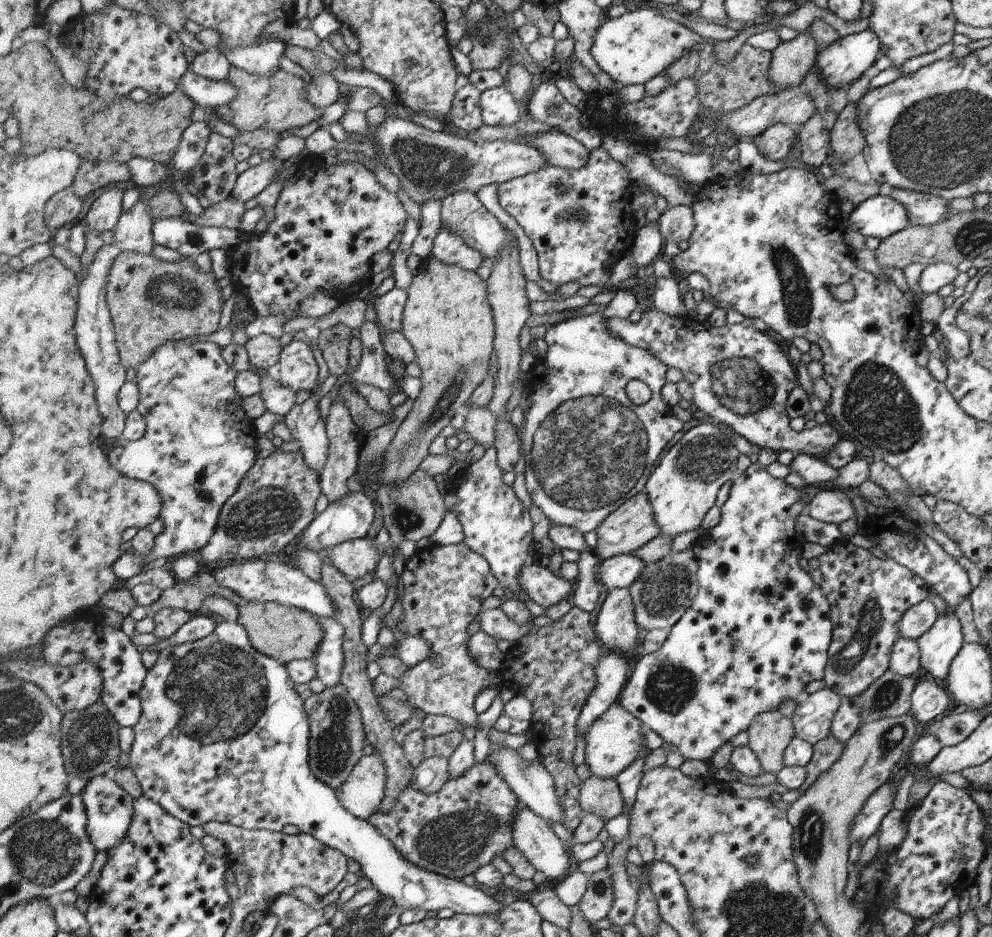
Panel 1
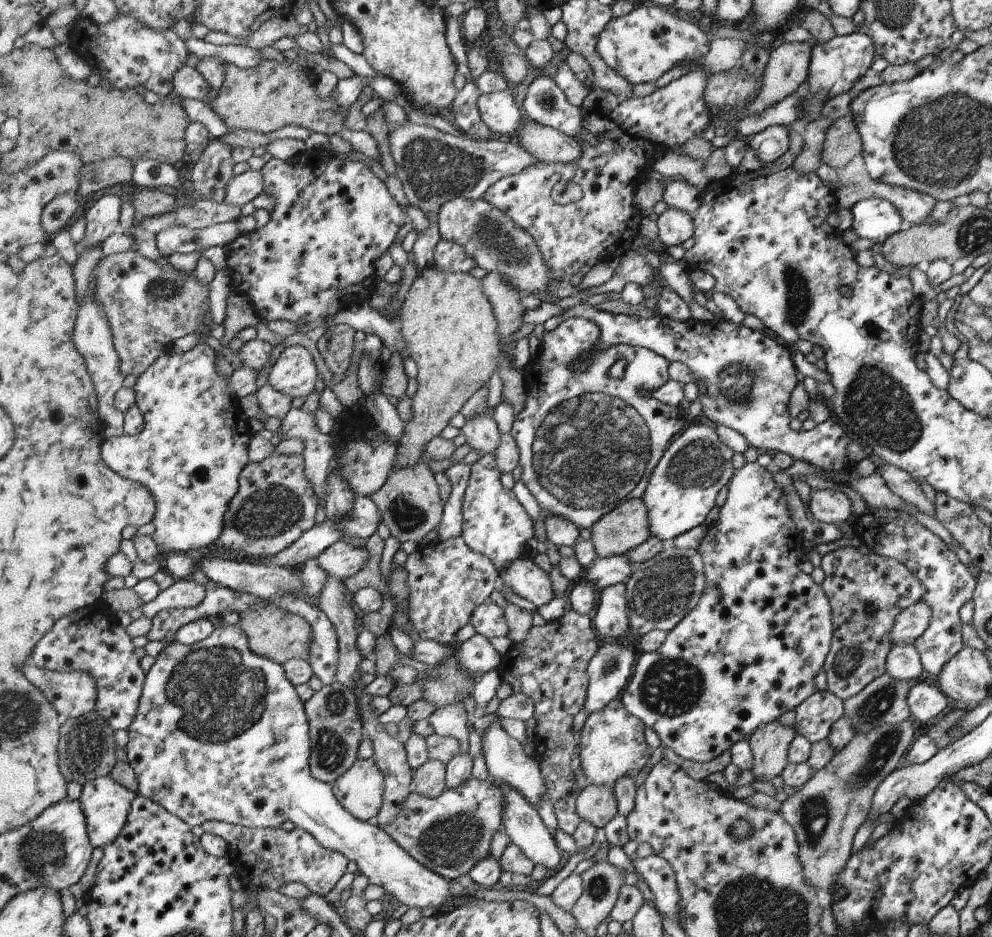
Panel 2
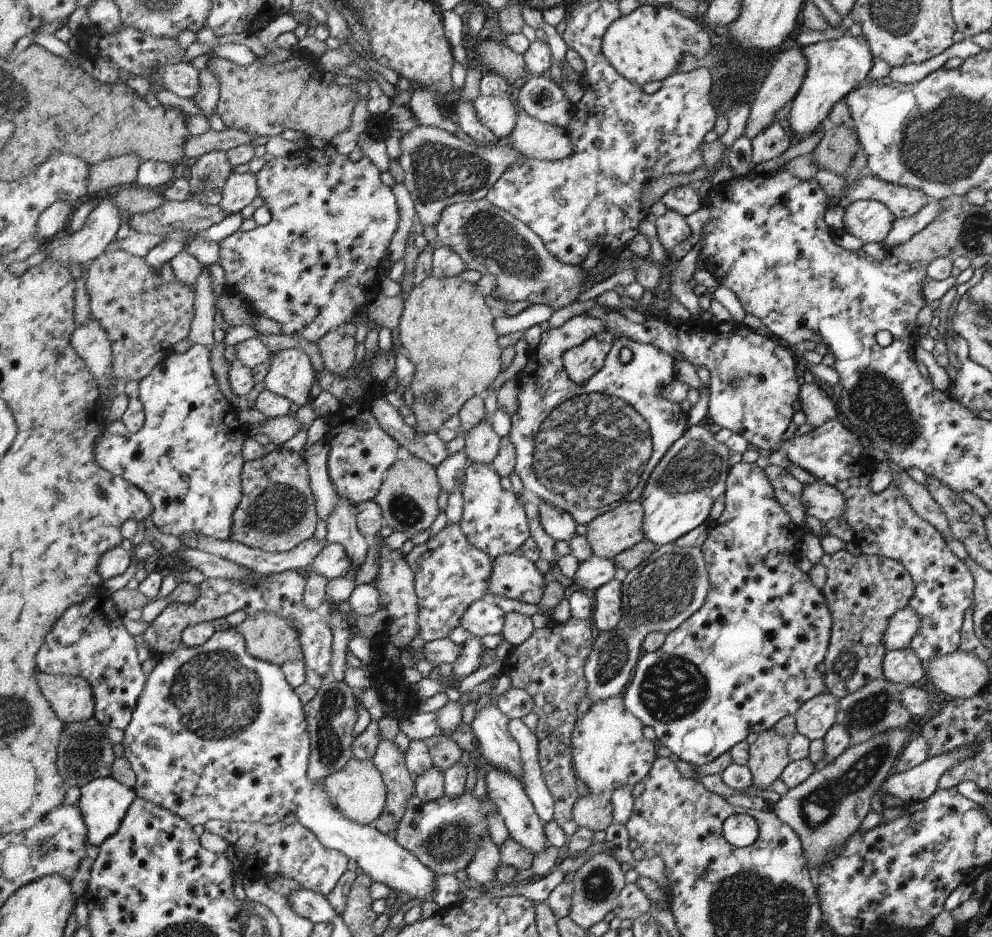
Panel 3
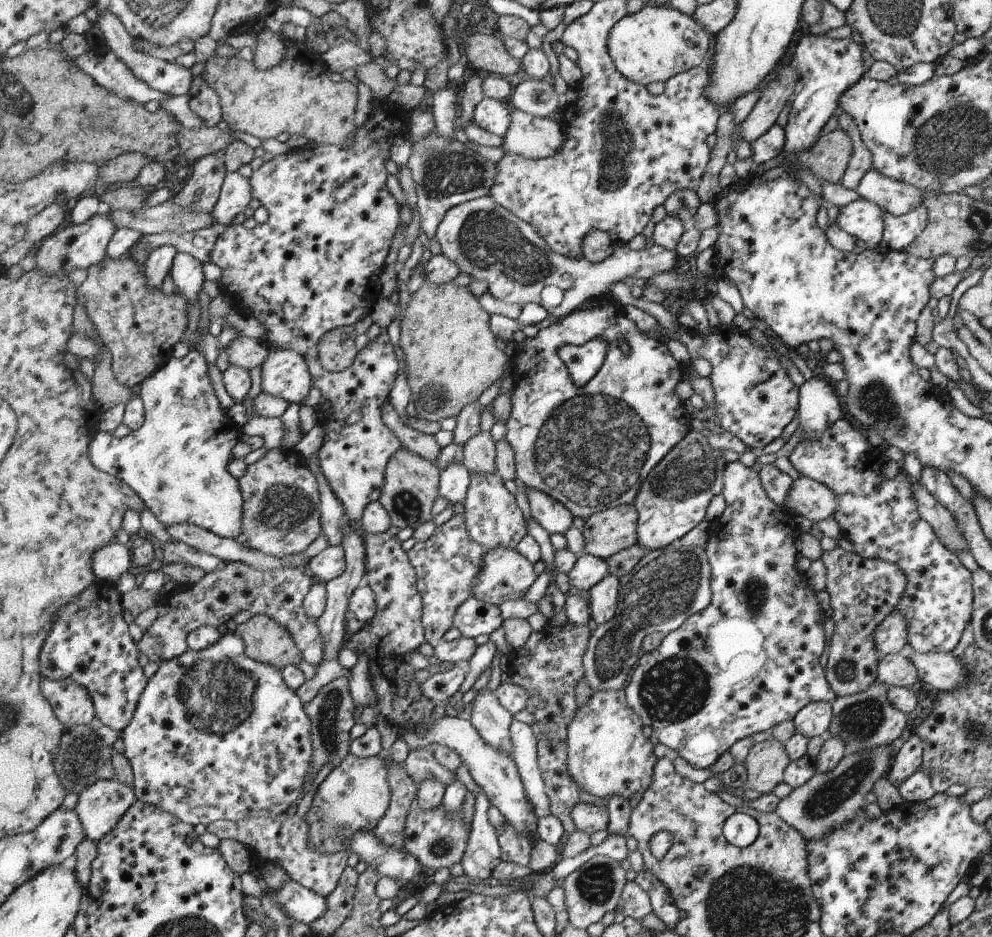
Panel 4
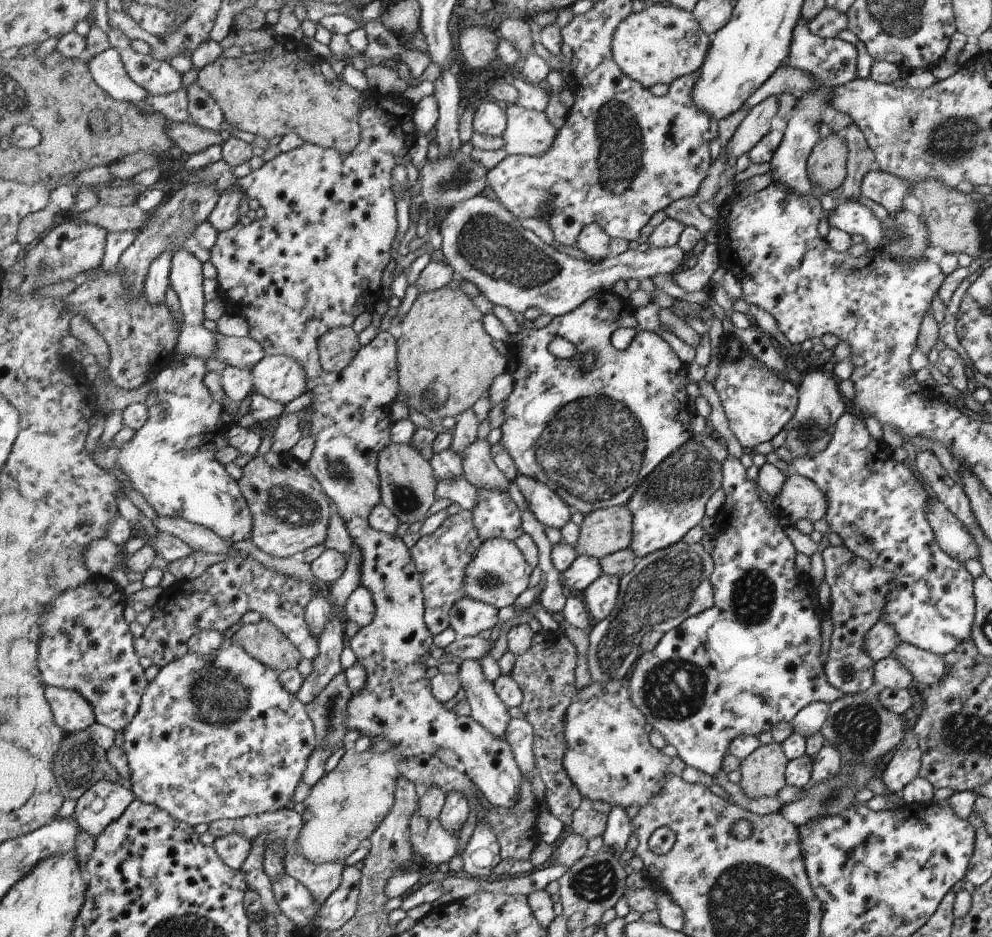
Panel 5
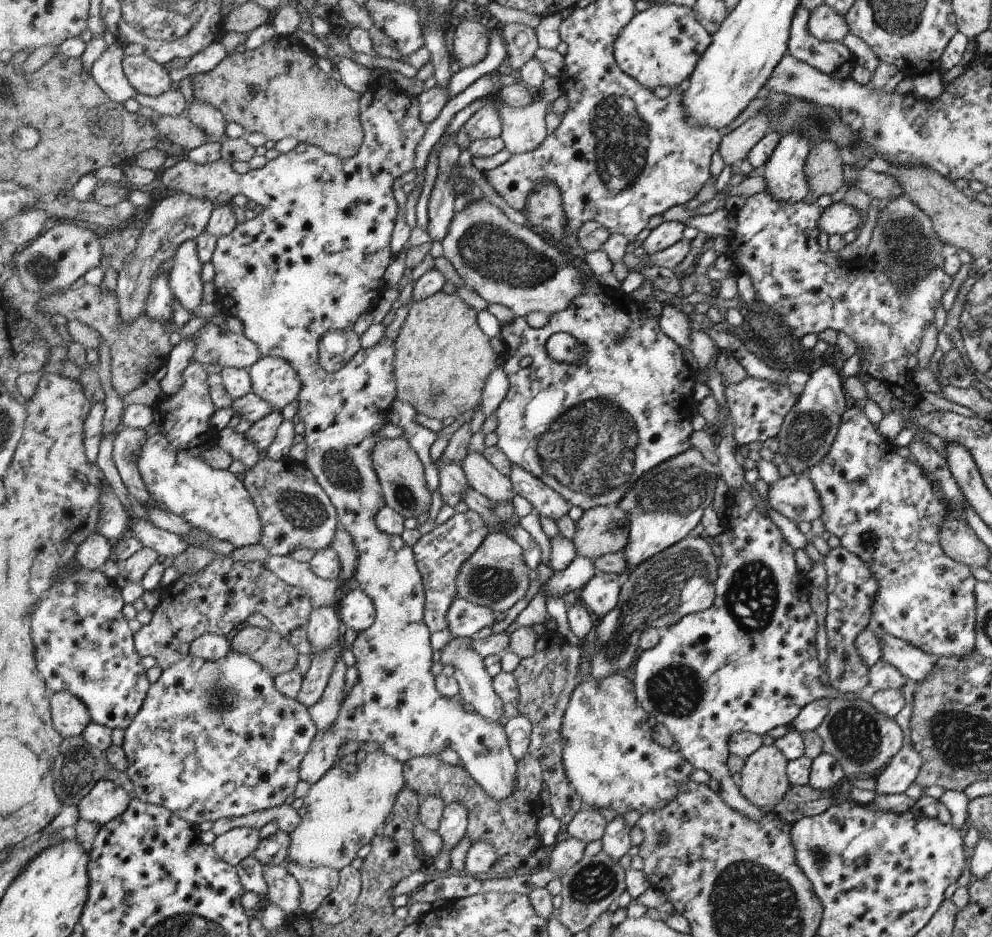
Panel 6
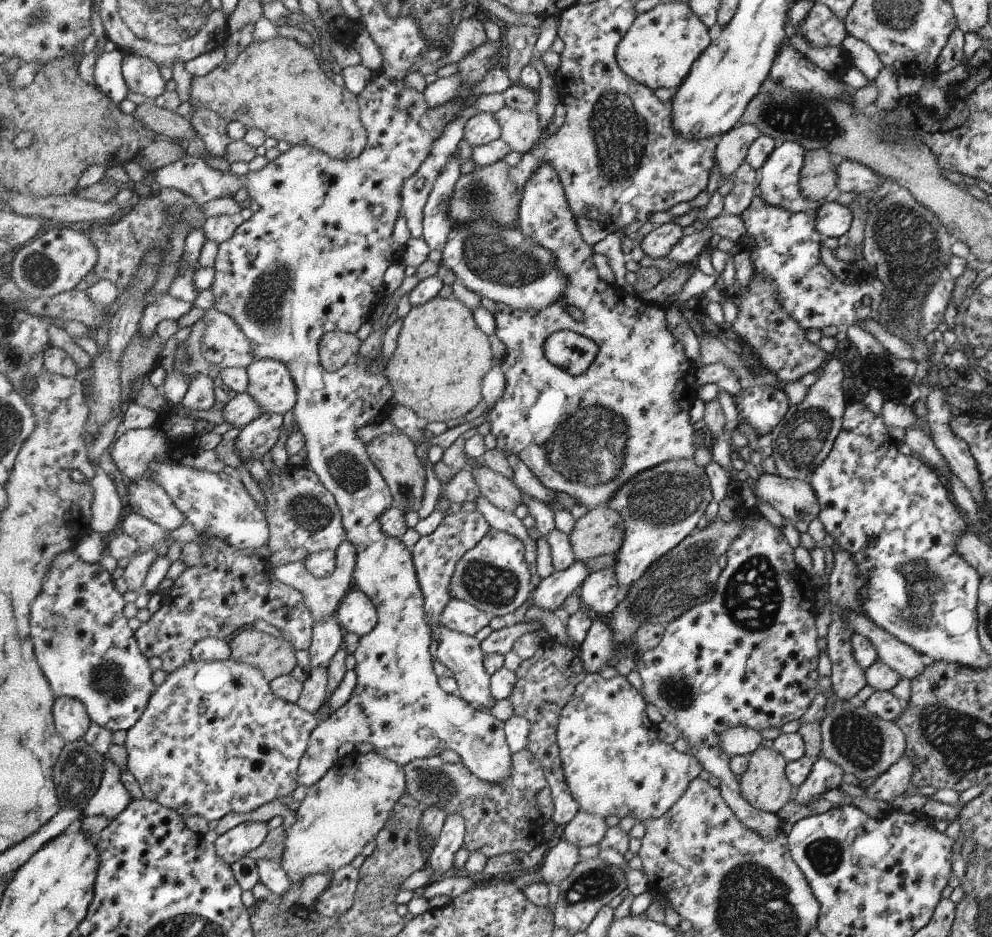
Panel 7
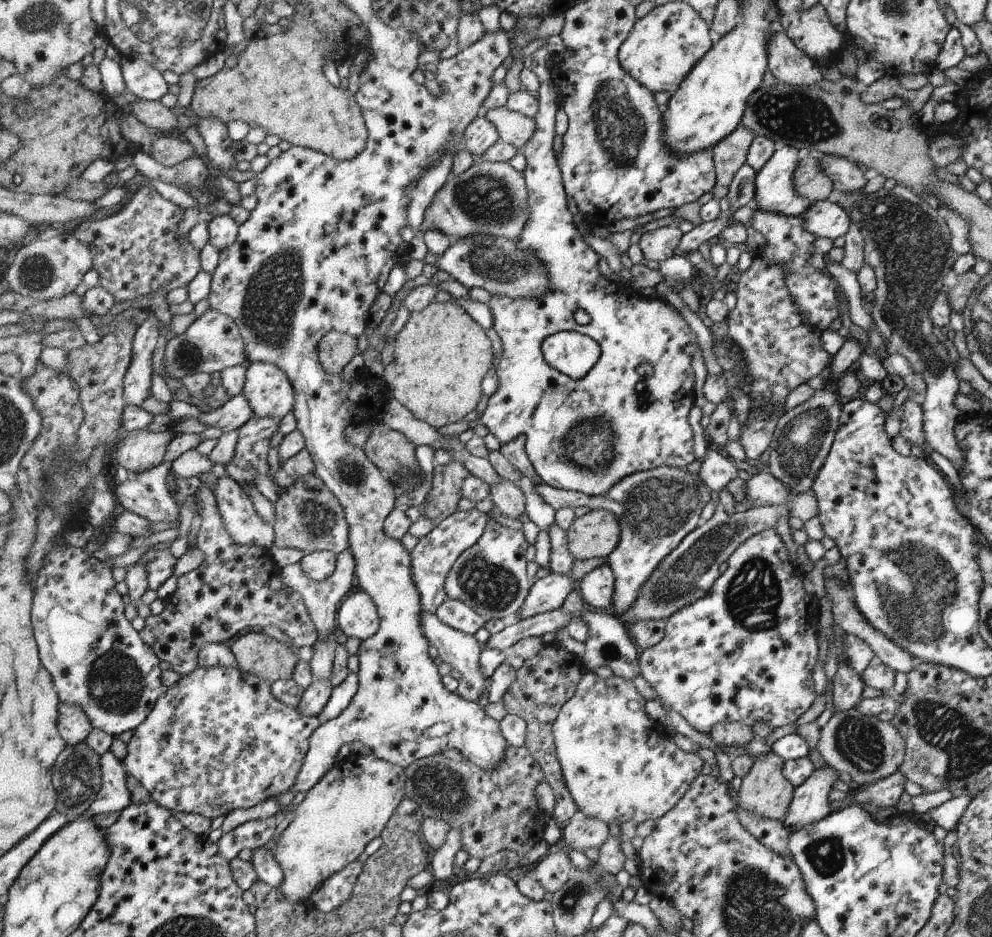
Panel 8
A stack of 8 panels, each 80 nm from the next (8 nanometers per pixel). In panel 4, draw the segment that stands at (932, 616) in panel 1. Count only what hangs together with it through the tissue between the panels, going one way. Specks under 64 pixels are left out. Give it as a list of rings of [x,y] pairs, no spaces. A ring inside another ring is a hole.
[[[900,613],[888,615],[876,628],[876,647],[881,656],[907,650],[907,622]]]

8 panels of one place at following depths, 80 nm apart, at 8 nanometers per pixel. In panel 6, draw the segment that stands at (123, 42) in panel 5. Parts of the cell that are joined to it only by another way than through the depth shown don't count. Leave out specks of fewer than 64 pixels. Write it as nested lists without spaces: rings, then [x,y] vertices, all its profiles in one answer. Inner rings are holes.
[[[146,55],[128,56],[124,63],[126,74],[138,93],[159,97],[172,90],[174,80],[170,71]]]

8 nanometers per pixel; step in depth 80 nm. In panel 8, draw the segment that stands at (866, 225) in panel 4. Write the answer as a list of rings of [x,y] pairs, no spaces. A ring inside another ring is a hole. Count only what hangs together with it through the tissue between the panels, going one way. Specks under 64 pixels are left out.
[[[828,199],[812,204],[802,218],[809,233],[833,241],[838,236],[844,236],[852,222],[850,210],[845,210],[838,203],[832,203]]]

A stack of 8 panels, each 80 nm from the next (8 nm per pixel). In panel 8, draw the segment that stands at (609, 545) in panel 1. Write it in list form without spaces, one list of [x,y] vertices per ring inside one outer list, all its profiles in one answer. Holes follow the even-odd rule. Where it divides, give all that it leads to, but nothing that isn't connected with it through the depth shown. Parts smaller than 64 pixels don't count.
[[[590,509],[590,512],[581,517],[576,517],[568,527],[567,541],[570,554],[576,560],[606,559],[617,547],[621,538],[620,518],[606,509]]]

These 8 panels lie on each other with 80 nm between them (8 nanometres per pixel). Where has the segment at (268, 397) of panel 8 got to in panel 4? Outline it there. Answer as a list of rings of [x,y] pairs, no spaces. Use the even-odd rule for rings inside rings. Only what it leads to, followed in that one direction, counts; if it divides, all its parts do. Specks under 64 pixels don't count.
[[[290,349],[269,353],[259,369],[261,392],[289,401],[289,404],[300,405],[313,387],[305,357]]]

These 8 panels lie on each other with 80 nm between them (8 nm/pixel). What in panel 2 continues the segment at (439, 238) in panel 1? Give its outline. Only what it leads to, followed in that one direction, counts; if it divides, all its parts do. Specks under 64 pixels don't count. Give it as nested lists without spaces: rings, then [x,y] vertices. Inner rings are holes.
[[[440,239],[433,250],[433,266],[451,273],[468,273],[477,264],[471,259],[461,245]]]

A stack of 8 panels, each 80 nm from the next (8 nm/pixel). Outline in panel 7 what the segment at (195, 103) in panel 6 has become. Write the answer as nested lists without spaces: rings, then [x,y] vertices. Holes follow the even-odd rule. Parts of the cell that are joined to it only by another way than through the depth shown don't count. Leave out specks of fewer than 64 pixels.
[[[200,108],[194,111],[191,125],[199,138],[205,142],[206,150],[212,156],[223,156],[226,147],[233,140],[227,133],[227,122],[216,112]]]

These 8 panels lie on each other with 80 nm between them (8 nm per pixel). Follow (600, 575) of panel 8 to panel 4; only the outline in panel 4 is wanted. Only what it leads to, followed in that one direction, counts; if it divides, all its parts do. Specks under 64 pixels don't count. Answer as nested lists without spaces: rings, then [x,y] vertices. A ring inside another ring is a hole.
[[[606,575],[597,582],[588,592],[590,598],[589,611],[594,626],[608,622],[616,614],[616,606],[620,594],[619,578],[614,575]]]

